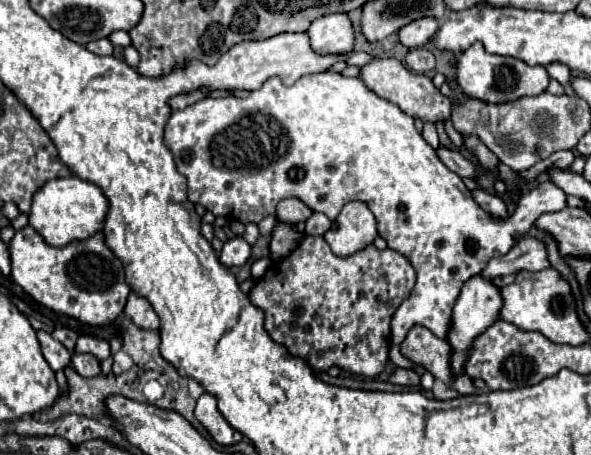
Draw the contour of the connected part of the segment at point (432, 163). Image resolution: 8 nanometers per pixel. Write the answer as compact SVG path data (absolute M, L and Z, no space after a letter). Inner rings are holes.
M323 72L323 74L313 74L313 76L303 76L301 80L297 80L293 86L283 86L283 82L279 82L279 78L269 78L259 90L253 90L247 98L237 98L237 96L227 96L227 98L203 98L199 102L195 102L193 106L187 106L183 110L175 110L171 112L171 118L167 122L167 146L169 150L173 152L173 158L175 158L175 164L177 164L177 170L187 178L187 196L193 204L201 204L205 210L213 212L215 216L229 216L233 220L239 220L243 224L249 224L249 222L261 222L265 216L275 216L275 206L283 200L283 198L299 198L303 200L313 212L321 212L325 214L327 218L335 220L337 214L341 212L341 208L351 202L351 200L361 200L369 206L369 210L375 214L377 218L377 230L379 230L379 236L387 240L389 248L403 254L415 268L417 272L417 284L409 296L409 300L405 300L399 310L393 314L393 320L391 320L391 338L393 338L393 344L399 346L403 342L403 338L407 336L407 332L421 324L425 328L429 328L435 336L439 338L445 338L447 336L447 326L449 326L449 320L451 320L451 312L453 312L453 306L461 294L461 288L465 284L465 280L469 280L471 276L479 274L483 270L483 266L487 266L487 262L495 256L503 256L511 250L511 246L515 246L515 242L519 242L519 238L523 238L529 228L533 226L535 218L539 218L541 214L545 212L557 212L557 210L563 210L567 208L567 194L557 188L553 182L543 182L543 184L537 184L531 192L529 192L529 198L521 198L519 206L517 206L517 212L511 216L511 218L491 218L491 214L487 214L471 196L471 190L463 184L463 180L451 172L435 154L435 150L425 142L425 138L415 130L413 126L413 118L403 114L395 104L379 98L371 88L365 86L365 82L361 78L349 78L349 76L343 76L339 72Z

